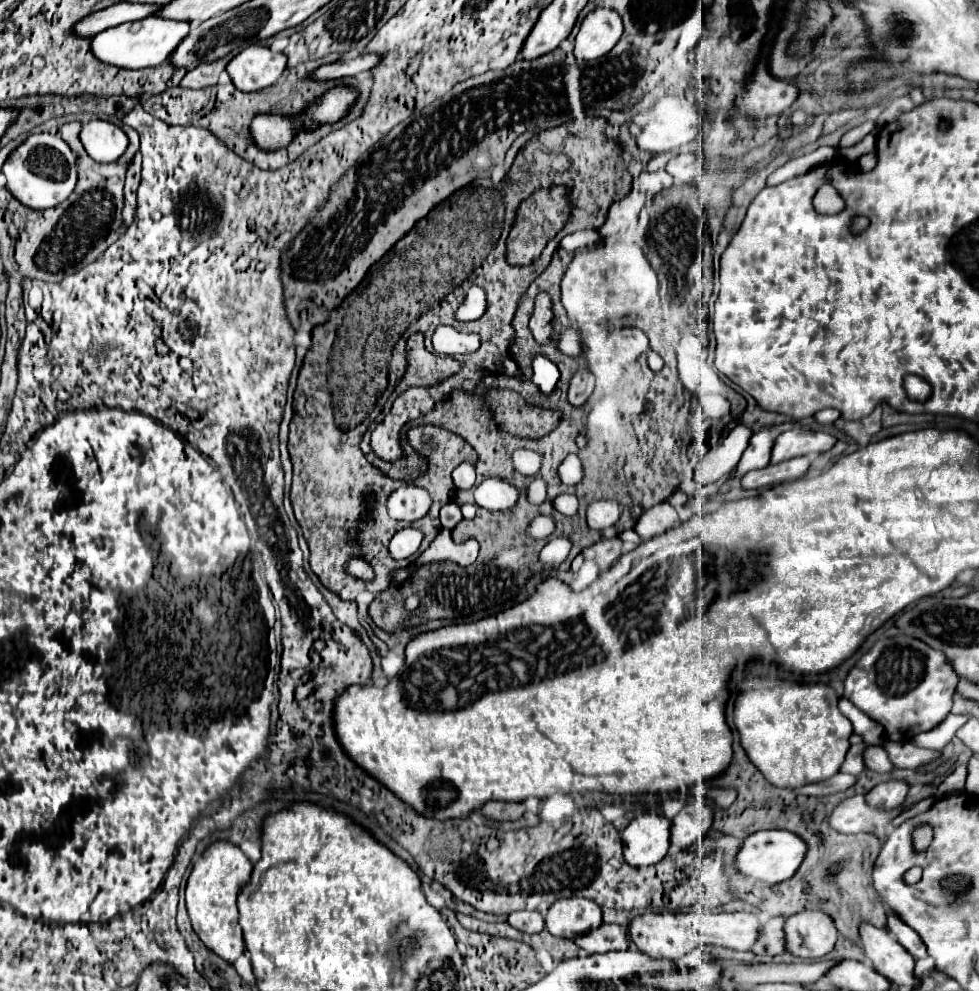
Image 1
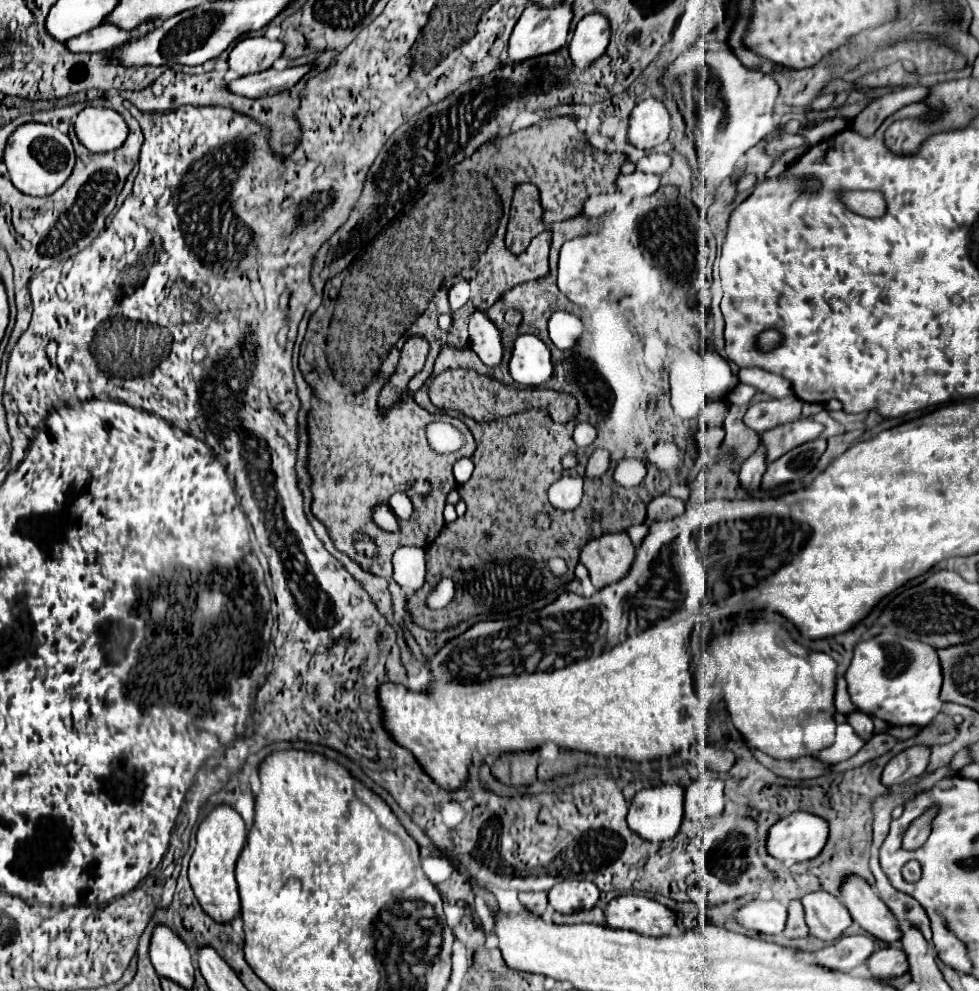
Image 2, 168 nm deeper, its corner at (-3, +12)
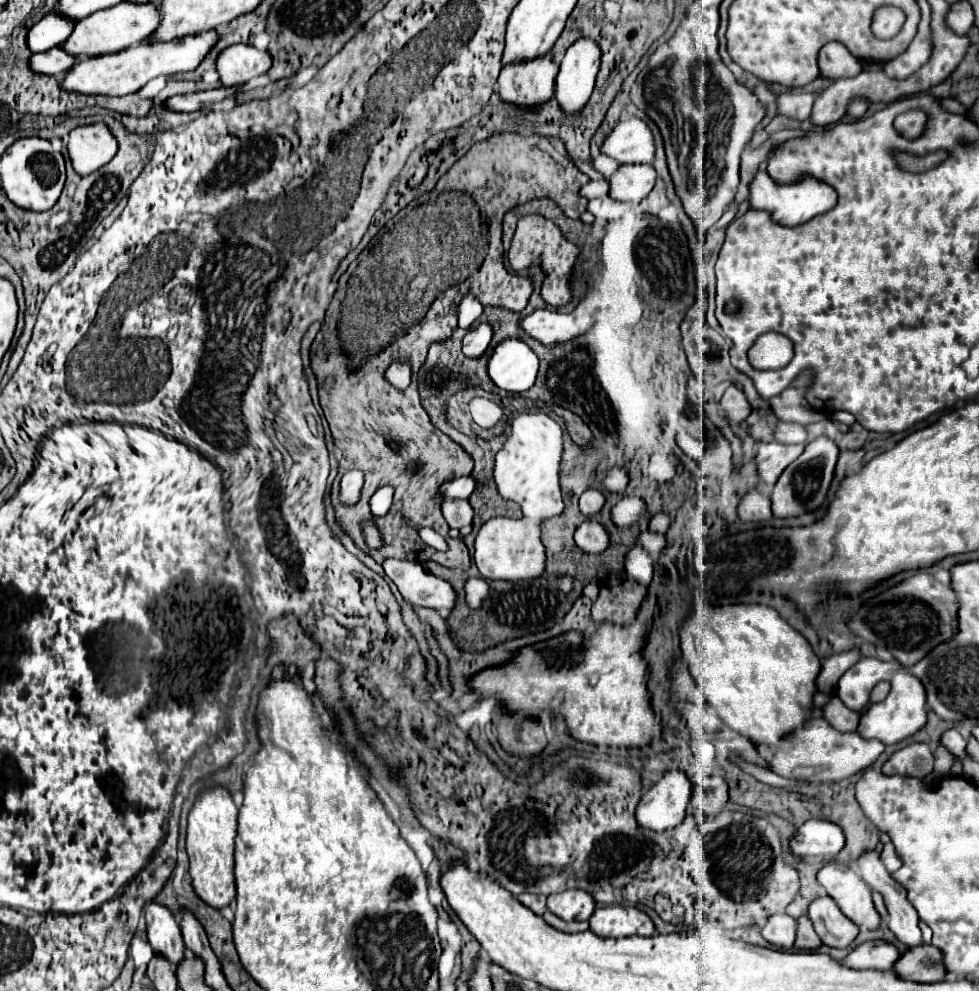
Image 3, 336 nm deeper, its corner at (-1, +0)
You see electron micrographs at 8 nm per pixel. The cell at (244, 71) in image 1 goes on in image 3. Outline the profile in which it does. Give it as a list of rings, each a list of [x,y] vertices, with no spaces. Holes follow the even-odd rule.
[[[232,45],[224,49],[216,61],[224,87],[242,85],[272,67],[268,51],[258,51],[252,45]]]

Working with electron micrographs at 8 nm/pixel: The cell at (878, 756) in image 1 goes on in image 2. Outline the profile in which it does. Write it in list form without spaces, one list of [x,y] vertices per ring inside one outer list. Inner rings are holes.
[[[860,711],[848,713],[848,723],[850,723],[852,729],[854,729],[860,737],[864,737],[866,741],[872,737],[874,725],[872,725],[872,719],[870,719],[866,713],[860,713]]]

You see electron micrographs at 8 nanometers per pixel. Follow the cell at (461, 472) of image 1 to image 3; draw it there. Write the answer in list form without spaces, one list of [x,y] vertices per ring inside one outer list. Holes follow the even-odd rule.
[[[458,477],[458,479],[442,485],[442,493],[444,493],[444,497],[452,497],[452,499],[468,499],[470,493],[474,491],[474,487],[476,487],[476,483],[472,477]]]

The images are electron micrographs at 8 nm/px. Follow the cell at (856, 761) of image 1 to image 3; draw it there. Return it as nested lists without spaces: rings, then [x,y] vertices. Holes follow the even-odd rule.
[[[808,719],[806,725],[798,729],[792,737],[778,741],[770,747],[756,745],[756,749],[768,761],[770,771],[778,773],[780,777],[822,783],[840,781],[868,769],[886,749],[886,745],[882,745],[882,741],[866,741],[864,737],[858,737],[858,733],[840,733],[832,729],[826,719]]]

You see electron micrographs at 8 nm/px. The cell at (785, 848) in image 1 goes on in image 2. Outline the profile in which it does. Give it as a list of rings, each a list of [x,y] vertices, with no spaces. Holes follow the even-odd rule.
[[[796,811],[782,817],[768,833],[768,853],[780,861],[814,859],[828,841],[828,821]]]

